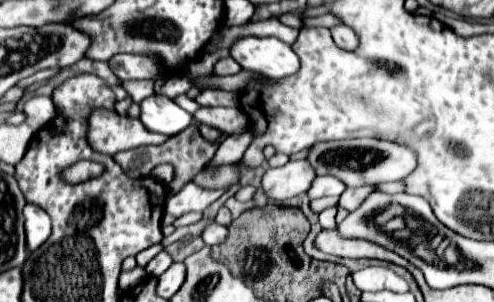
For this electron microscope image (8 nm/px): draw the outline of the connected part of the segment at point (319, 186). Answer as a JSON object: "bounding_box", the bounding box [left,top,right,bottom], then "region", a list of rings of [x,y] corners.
{"bounding_box":[308,175,346,199],"region":[[[324,175],[312,183],[312,189],[308,193],[312,199],[316,199],[316,197],[324,197],[324,195],[342,195],[344,191],[346,191],[344,183],[340,183],[336,177]]]}

